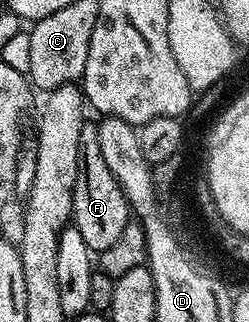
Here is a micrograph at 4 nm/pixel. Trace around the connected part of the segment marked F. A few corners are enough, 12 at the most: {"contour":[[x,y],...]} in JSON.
{"contour":[[79,135],[72,228],[98,255],[130,222],[129,200],[99,151]]}

